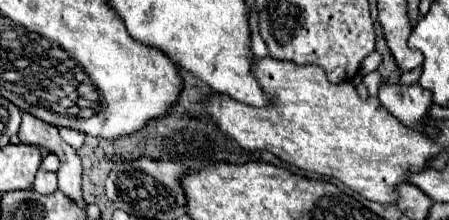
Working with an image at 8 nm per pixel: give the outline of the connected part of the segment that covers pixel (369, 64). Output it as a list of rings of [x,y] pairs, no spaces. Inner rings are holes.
[[[372,52],[372,54],[368,54],[366,58],[361,63],[360,73],[365,76],[373,71],[375,71],[380,65],[382,58],[380,54],[376,54],[376,52]]]

